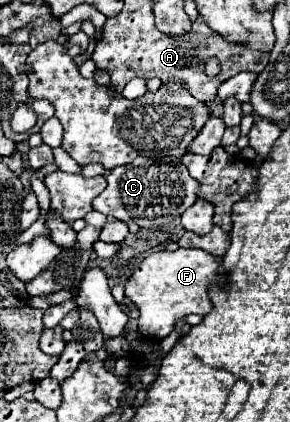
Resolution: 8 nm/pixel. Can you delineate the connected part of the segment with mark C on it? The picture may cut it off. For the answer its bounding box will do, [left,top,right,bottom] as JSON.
[93,158,199,230]

